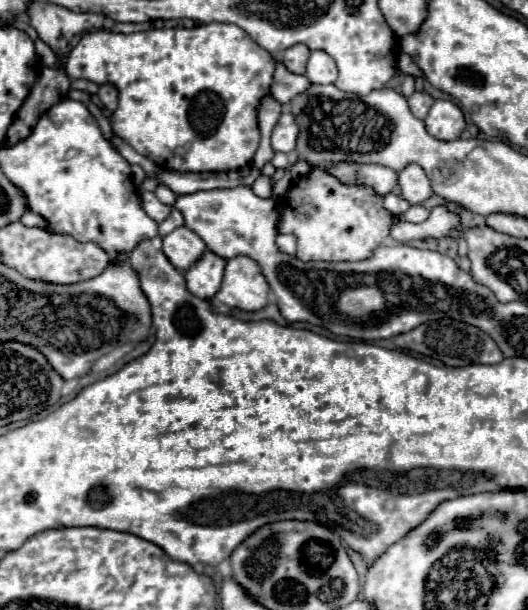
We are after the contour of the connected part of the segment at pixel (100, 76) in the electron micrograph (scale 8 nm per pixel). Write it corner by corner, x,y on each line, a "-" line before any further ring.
212,22
192,30
150,28
132,34
108,30
88,32
66,58
66,72
70,78
84,78
94,84
114,84
118,88
118,108
108,120
114,136
132,146
138,154
166,170
216,172
248,166
254,158
260,142
256,108
260,98
270,92
274,62
270,52
254,44
242,28

